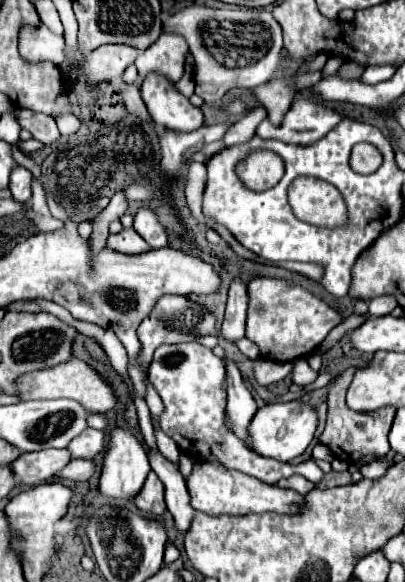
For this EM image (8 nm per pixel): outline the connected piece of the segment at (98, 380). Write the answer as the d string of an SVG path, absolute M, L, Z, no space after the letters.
M71 359L63 365L57 365L55 369L37 371L37 373L31 373L31 375L27 373L27 375L19 377L19 397L23 401L25 399L61 399L61 397L67 397L67 399L79 401L91 413L107 413L119 403L117 393L105 381L105 377L81 359Z

